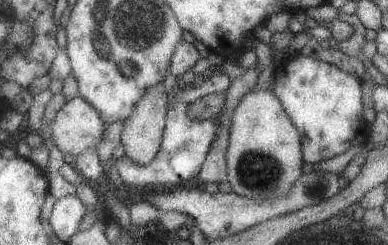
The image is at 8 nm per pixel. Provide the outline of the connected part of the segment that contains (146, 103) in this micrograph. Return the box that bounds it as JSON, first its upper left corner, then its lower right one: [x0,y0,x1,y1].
[121,82,168,165]

